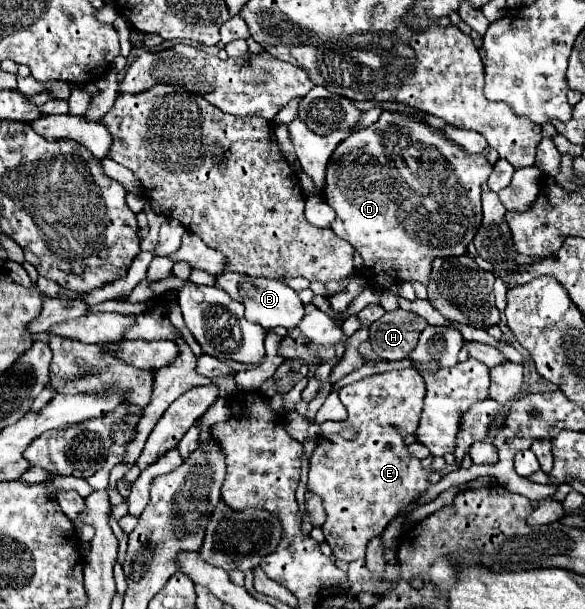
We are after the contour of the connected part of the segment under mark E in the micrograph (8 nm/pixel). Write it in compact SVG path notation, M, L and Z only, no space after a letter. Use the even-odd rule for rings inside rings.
M415 368L391 370L391 372L367 376L359 382L343 386L339 390L339 398L341 398L343 406L347 408L349 416L343 422L327 420L321 424L321 432L317 436L315 450L309 458L307 488L313 494L321 496L321 500L323 500L323 508L327 512L327 520L321 526L321 530L325 534L325 542L331 546L337 560L351 562L351 560L363 558L367 542L371 538L379 536L385 530L385 526L401 510L405 510L409 504L417 502L425 494L425 490L431 486L429 476L433 470L423 468L421 460L415 458L413 454L409 454L407 444L405 444L405 436L415 434L415 430L417 430L419 414L421 414L423 398L425 398L425 382ZM345 426L353 426L357 430L357 438L353 442L339 436L339 430Z

